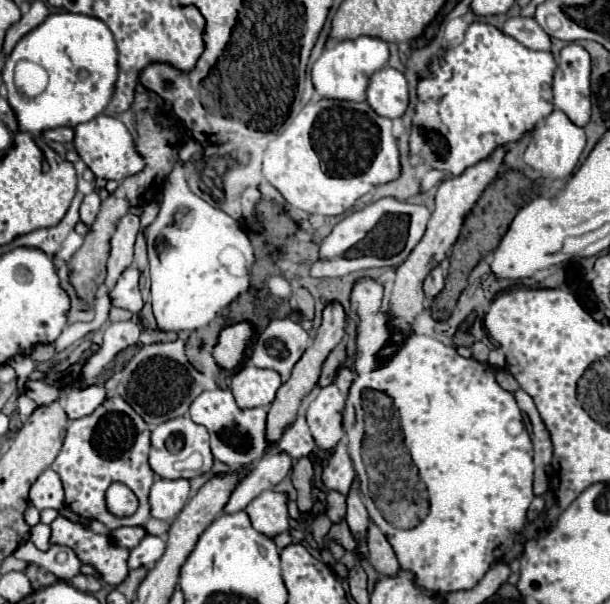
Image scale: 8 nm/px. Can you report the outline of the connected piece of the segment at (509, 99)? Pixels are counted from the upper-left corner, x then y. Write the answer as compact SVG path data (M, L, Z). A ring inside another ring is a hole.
M471 23L465 31L463 43L459 43L455 49L445 49L441 59L431 61L429 71L431 77L423 75L417 83L419 101L411 127L411 145L419 145L419 157L427 169L461 175L467 167L489 157L495 147L511 143L531 131L553 111L551 79L555 71L555 59L551 51L527 49L513 37L487 23Z

